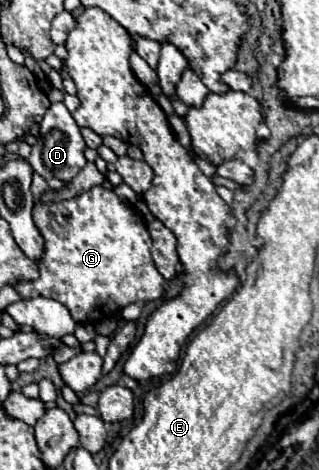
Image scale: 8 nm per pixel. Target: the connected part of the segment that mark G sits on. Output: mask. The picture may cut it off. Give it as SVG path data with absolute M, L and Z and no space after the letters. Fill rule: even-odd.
M92 186L90 190L68 198L60 202L48 202L42 204L38 202L32 210L32 218L40 234L44 236L46 242L46 252L44 258L38 262L40 268L40 278L34 282L20 282L16 284L16 290L22 298L34 298L34 296L44 296L44 298L54 298L62 302L70 314L74 316L76 322L88 322L88 320L104 320L110 314L116 314L124 306L132 302L148 302L148 300L158 300L164 296L164 278L156 270L152 256L150 256L150 246L152 238L146 230L144 218L134 210L130 202L122 202L114 190L106 190L102 186Z

